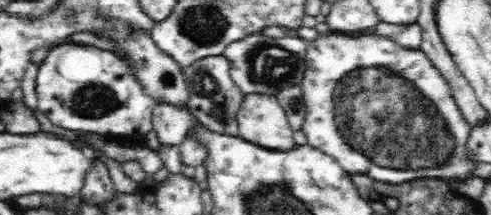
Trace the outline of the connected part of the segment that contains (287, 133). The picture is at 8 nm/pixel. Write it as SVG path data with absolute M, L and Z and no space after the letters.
M246 94L238 112L238 136L279 152L297 147L293 129L276 96Z

